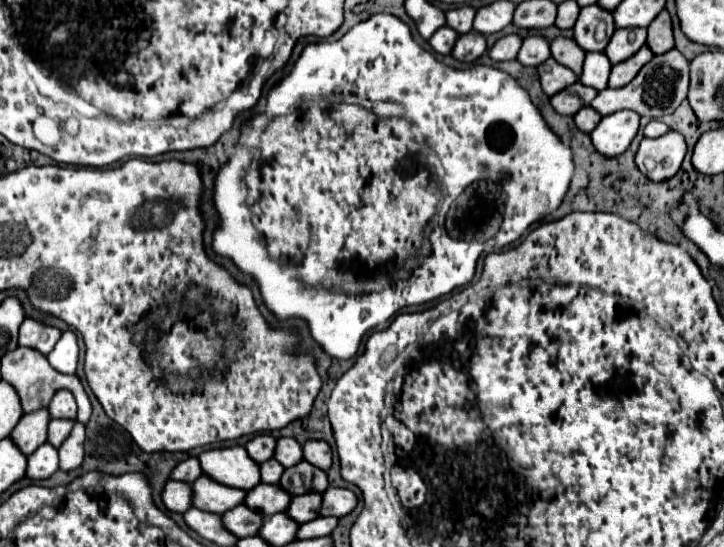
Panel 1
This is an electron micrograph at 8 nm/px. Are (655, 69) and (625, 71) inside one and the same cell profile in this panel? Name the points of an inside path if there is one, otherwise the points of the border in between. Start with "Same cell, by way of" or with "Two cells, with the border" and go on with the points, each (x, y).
Two cells, with the border (608, 87), (621, 88), (622, 86), (629, 84), (637, 76), (637, 73), (640, 72), (640, 70), (650, 60), (652, 60), (652, 58), (655, 55)

